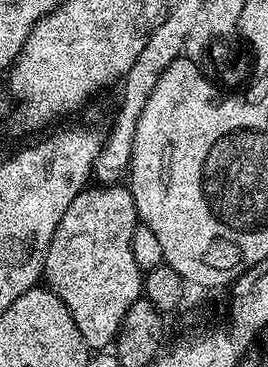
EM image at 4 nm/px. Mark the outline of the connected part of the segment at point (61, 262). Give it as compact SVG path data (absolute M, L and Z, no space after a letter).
M118 183L88 186L69 202L69 210L65 210L65 218L61 218L53 242L49 242L43 267L46 287L65 302L88 349L110 349L125 310L143 296L145 273L133 259L136 223L135 199L130 187Z

